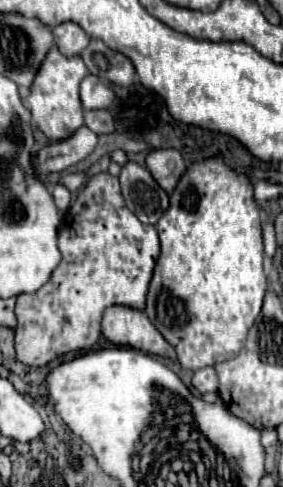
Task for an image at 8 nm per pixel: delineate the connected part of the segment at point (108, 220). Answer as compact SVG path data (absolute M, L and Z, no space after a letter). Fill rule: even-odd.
M98 173L90 177L86 187L76 197L74 205L68 209L60 235L58 235L58 249L62 253L62 261L58 269L54 269L50 281L42 285L36 293L22 293L16 303L16 355L22 363L30 367L42 367L54 361L56 357L68 353L68 351L80 351L90 349L98 337L100 337L100 319L106 309L106 305L134 305L136 309L144 309L146 301L146 289L152 277L152 269L156 265L160 243L158 233L152 225L144 225L134 213L130 213L122 201L120 195L120 183L118 177L112 177L110 173Z

